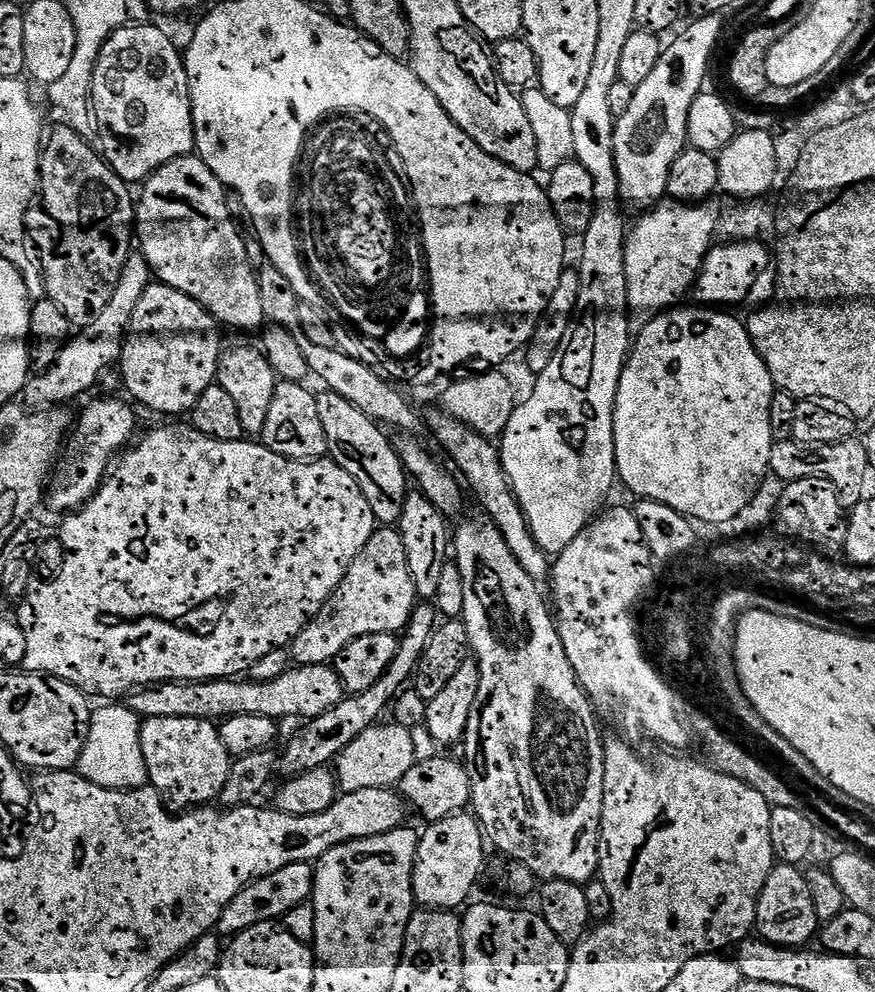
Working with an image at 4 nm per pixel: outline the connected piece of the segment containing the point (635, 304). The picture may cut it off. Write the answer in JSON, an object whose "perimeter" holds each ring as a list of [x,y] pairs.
{"perimeter":[[[668,198],[647,210],[649,212],[633,228],[631,225],[624,242],[628,307],[633,313],[660,314],[679,305],[683,301],[680,299],[693,291],[708,249],[713,247],[708,241],[708,232],[716,231],[712,229],[712,202],[681,202]]]}

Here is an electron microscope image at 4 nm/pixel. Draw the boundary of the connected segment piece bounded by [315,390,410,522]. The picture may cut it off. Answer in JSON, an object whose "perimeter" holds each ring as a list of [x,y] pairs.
{"perimeter":[[[320,390],[315,393],[315,397],[318,402],[318,418],[322,418],[322,430],[328,443],[327,455],[338,466],[342,466],[342,470],[346,470],[346,474],[350,474],[350,478],[354,478],[354,482],[358,482],[368,503],[368,509],[376,515],[377,521],[396,522],[402,512],[404,499],[410,493],[410,481],[402,466],[400,456],[396,452],[395,443],[391,439],[388,441],[387,434],[389,435],[389,433],[377,421],[362,414],[362,410],[358,410],[358,406],[346,402],[346,398],[342,398],[342,394]]]}

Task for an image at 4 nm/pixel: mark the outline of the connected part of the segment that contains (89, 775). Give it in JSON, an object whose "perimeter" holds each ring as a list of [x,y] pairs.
{"perimeter":[[[127,706],[100,708],[92,716],[88,737],[83,737],[78,752],[78,772],[91,784],[117,790],[125,787],[128,772],[144,772],[144,759],[140,749],[140,731],[137,713]]]}

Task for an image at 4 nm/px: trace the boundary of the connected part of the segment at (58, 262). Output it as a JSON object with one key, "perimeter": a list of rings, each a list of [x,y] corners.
{"perimeter":[[[63,126],[64,128],[56,128],[52,133],[47,133],[46,143],[43,145],[40,154],[40,187],[38,195],[35,197],[34,203],[29,207],[26,214],[26,226],[28,227],[29,241],[34,245],[35,251],[38,253],[40,268],[44,272],[44,290],[47,299],[52,300],[62,310],[62,314],[73,325],[80,326],[91,320],[93,315],[103,308],[104,304],[110,298],[110,294],[114,290],[114,286],[120,277],[120,270],[124,267],[124,263],[128,261],[128,253],[134,248],[134,196],[130,191],[129,185],[121,176],[115,172],[111,166],[104,161],[103,155],[95,147],[92,148],[87,144],[85,137],[77,132],[71,126]]]}

